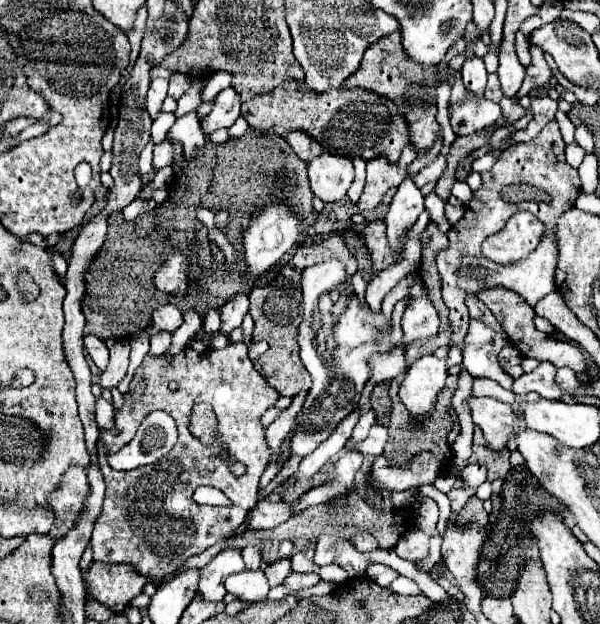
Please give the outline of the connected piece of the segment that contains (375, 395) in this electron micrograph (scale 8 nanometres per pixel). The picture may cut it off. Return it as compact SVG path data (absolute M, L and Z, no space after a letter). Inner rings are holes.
M388 382L376 384L372 390L372 408L376 412L376 420L382 426L388 426L390 410L392 410L392 400L388 398Z

